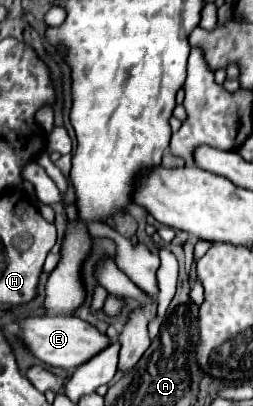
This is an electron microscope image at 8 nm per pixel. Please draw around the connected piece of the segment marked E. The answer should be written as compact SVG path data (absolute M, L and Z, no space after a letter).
M60 315L28 317L20 321L20 339L42 363L72 371L78 369L82 363L90 361L94 355L98 355L112 343L112 339L106 333L100 333L88 321L82 321L78 317L60 317Z

